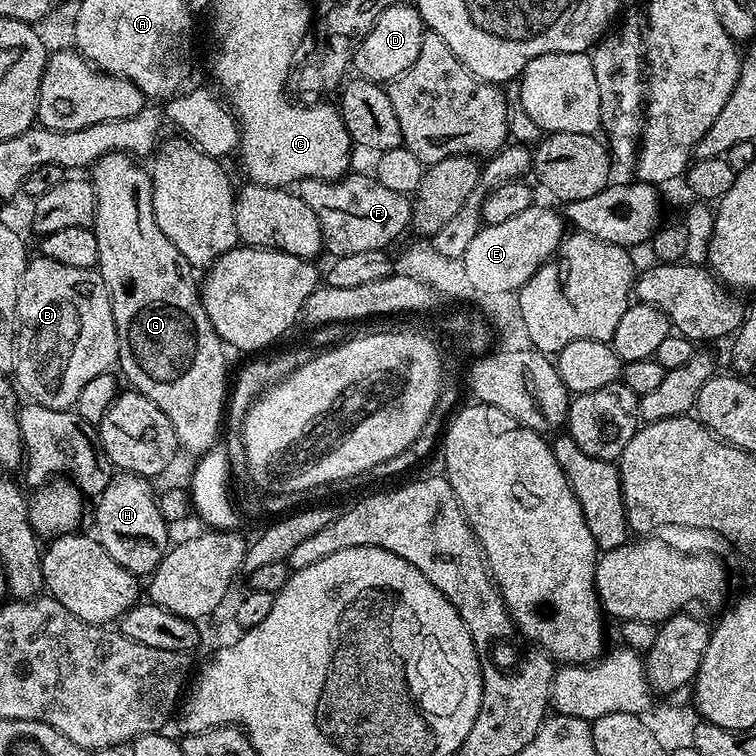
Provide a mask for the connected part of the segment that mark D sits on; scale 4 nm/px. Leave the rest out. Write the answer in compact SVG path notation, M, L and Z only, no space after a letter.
M401 2L398 6L390 6L378 14L378 22L370 26L370 34L362 38L362 46L354 54L351 67L356 68L355 75L361 80L369 80L375 84L387 85L401 76L414 61L418 59L418 50L422 50L422 38L426 31L424 19L420 16L420 9L408 2Z

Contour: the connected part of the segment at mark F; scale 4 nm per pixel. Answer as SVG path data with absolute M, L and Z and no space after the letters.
M345 174L339 180L301 180L295 185L297 196L314 210L322 230L324 248L329 257L362 254L366 250L387 249L412 223L412 200L398 190L382 186L371 175Z

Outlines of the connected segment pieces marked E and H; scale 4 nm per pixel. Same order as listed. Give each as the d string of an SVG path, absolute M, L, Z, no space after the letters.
M533 206L522 210L522 214L514 214L514 218L506 218L506 222L484 224L480 231L470 241L463 256L467 279L473 290L481 297L500 296L503 291L519 293L521 286L532 277L545 260L551 260L556 255L560 241L566 235L566 221L559 211L552 208Z
M117 471L112 481L102 490L95 501L96 529L94 535L100 545L126 570L130 570L137 578L151 574L160 564L164 553L170 547L168 532L170 526L162 518L156 505L157 493L152 492L149 477L138 473Z

